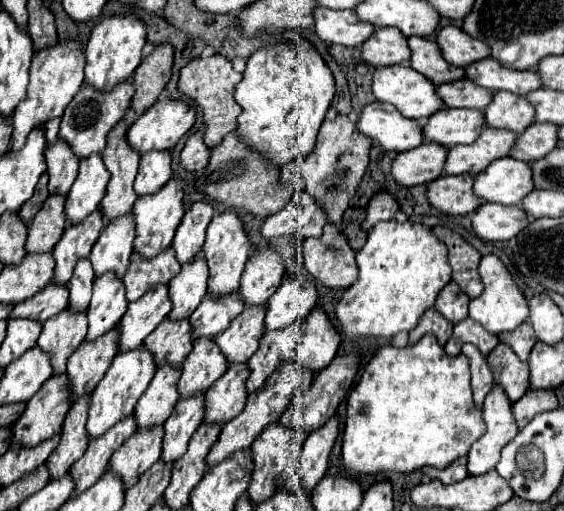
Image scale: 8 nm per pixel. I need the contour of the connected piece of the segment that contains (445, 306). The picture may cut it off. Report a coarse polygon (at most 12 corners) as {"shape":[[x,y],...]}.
{"shape":[[450,281],[436,309],[452,323],[468,317],[470,297]]}

